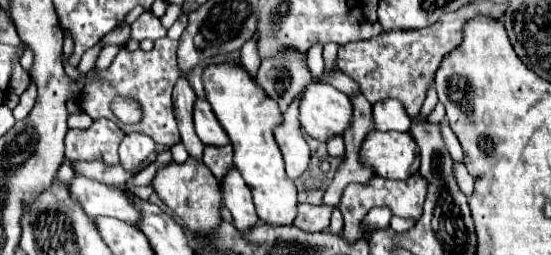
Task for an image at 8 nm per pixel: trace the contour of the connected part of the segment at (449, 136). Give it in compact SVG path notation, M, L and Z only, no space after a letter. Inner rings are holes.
M442 122L440 128L442 128L442 134L444 134L444 142L446 142L446 146L448 146L450 154L452 154L452 160L454 162L462 162L464 160L464 152L462 152L462 146L460 146L458 138L454 136L454 132L450 130L450 126L446 122Z

